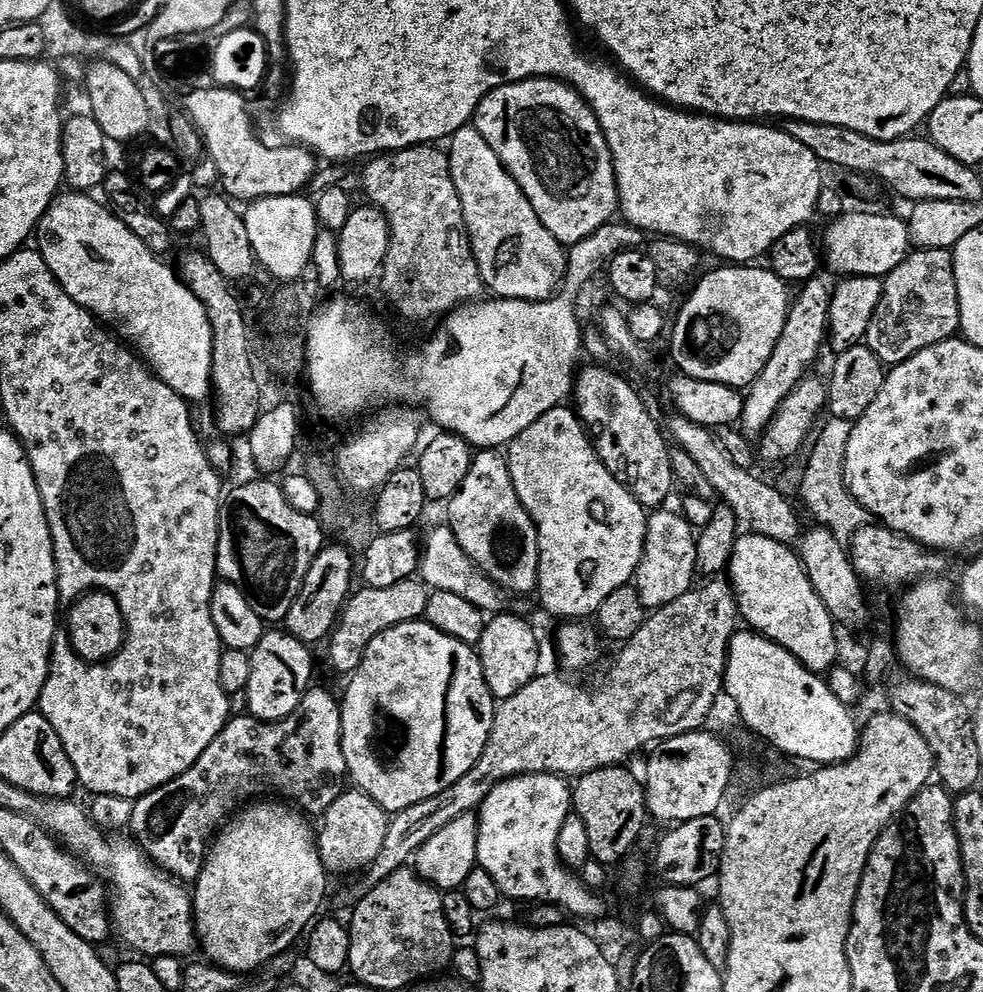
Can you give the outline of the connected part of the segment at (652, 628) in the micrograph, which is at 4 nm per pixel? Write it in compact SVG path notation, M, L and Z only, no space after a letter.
M727 579L712 580L701 588L700 585L693 587L691 592L682 594L682 598L670 602L664 608L655 609L645 619L642 630L638 630L638 634L634 634L634 638L621 647L624 649L617 654L612 669L605 674L603 684L598 688L583 688L580 684L572 685L560 676L537 674L529 684L522 686L522 690L518 690L518 694L497 707L492 736L478 762L461 780L454 782L450 790L442 790L442 794L426 798L426 802L418 802L391 817L381 853L359 877L361 880L352 892L353 901L359 902L363 896L370 894L370 890L374 890L374 886L405 867L415 857L416 851L426 846L426 842L430 842L438 830L450 826L454 818L475 813L503 780L543 772L551 776L579 778L587 772L623 765L643 748L648 750L661 741L703 729L708 724L708 715L716 699L724 692L728 645L738 631L736 620L738 601L731 583Z

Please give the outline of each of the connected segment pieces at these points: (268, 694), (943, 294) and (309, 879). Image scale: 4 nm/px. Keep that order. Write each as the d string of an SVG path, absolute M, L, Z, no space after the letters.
M265 631L264 637L251 649L252 669L248 672L247 711L257 720L285 720L296 712L312 680L312 656L309 645L287 631Z
M917 249L885 277L883 298L872 315L864 342L886 366L908 361L921 350L959 333L960 303L949 249Z
M256 802L251 806L245 807L239 813L239 816L240 820L236 820L237 818L229 819L219 829L218 839L211 845L210 855L205 859L204 867L194 884L194 911L196 914L198 940L202 948L204 944L204 952L208 955L205 957L208 957L221 968L239 974L247 974L246 972L252 972L260 967L264 968L275 957L287 953L290 950L288 948L297 940L304 928L306 927L306 930L315 921L314 916L319 908L323 906L324 895L328 892L330 873L324 868L322 858L320 857L317 833L314 831L314 828L312 832L311 826L308 825L309 817L303 811L297 810L295 807L289 806L284 802Z

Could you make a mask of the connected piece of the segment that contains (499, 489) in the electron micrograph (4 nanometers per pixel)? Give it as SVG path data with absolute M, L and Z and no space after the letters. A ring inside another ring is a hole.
M480 450L472 457L470 474L466 474L466 482L447 501L448 520L453 534L456 536L458 546L467 554L469 560L484 573L488 579L499 584L507 593L535 591L538 586L540 573L540 535L536 523L532 521L531 514L518 498L514 490L512 475L508 469L507 459L496 450ZM502 558L512 558L510 564Z

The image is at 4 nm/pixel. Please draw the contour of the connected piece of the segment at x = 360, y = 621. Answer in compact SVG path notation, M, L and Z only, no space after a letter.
M409 578L385 588L364 586L361 589L360 593L357 591L345 603L339 621L330 633L330 643L327 645L329 662L345 674L356 671L356 667L364 660L364 651L370 646L370 642L374 642L374 638L378 638L378 634L399 624L408 624L411 620L421 619L428 610L430 589L427 584L416 578Z

